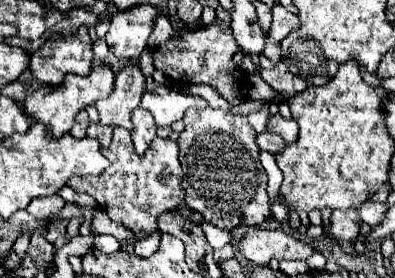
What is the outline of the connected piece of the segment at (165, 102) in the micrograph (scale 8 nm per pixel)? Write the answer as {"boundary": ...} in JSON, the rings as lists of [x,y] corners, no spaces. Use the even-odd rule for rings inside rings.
{"boundary":[[[152,77],[146,79],[146,91],[144,91],[142,103],[140,103],[142,109],[152,113],[158,127],[168,127],[174,121],[182,119],[186,109],[190,109],[190,107],[204,109],[206,105],[208,103],[202,97],[192,97],[192,95],[180,93],[176,89],[156,85]]]}

